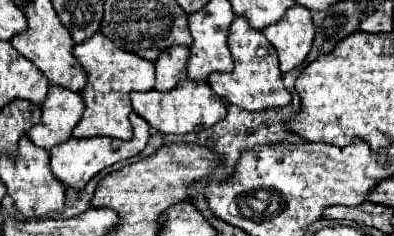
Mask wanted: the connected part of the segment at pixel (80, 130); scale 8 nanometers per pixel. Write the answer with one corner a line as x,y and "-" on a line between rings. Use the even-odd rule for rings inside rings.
96,33
80,45
74,45
72,53
88,75
88,83
80,93
86,111
80,123
72,129
72,137
116,137
128,141
132,137
132,125
128,119
132,111
130,93
150,91
154,87
154,63
116,47
102,33

